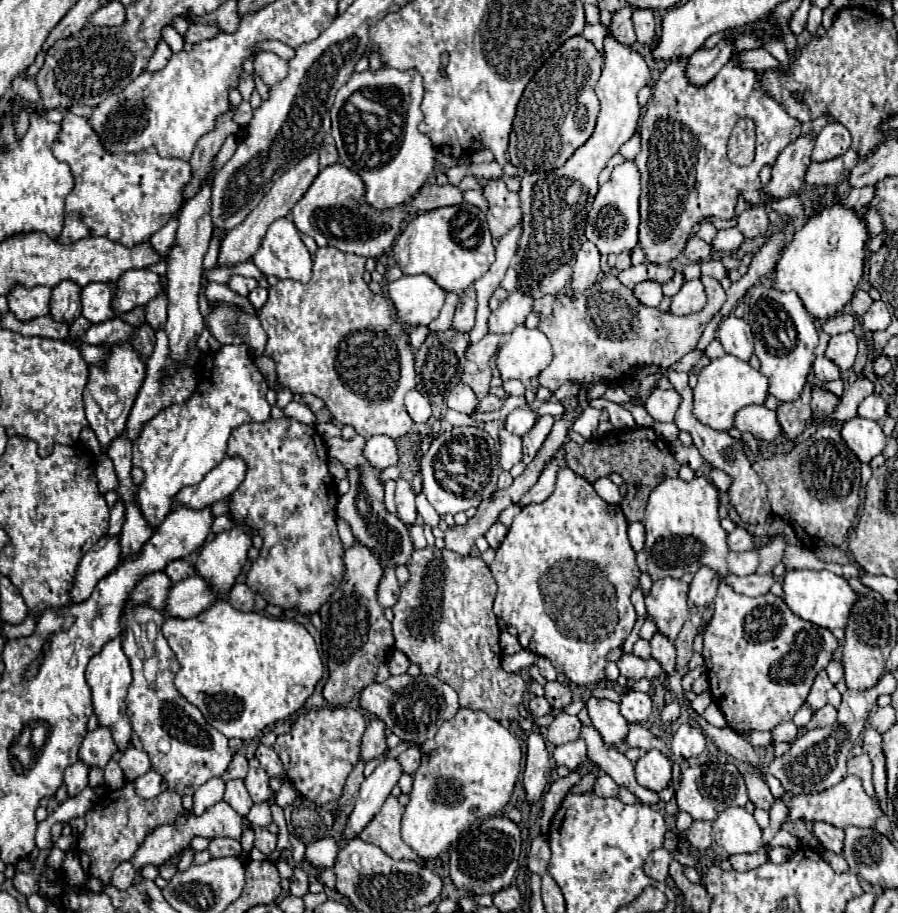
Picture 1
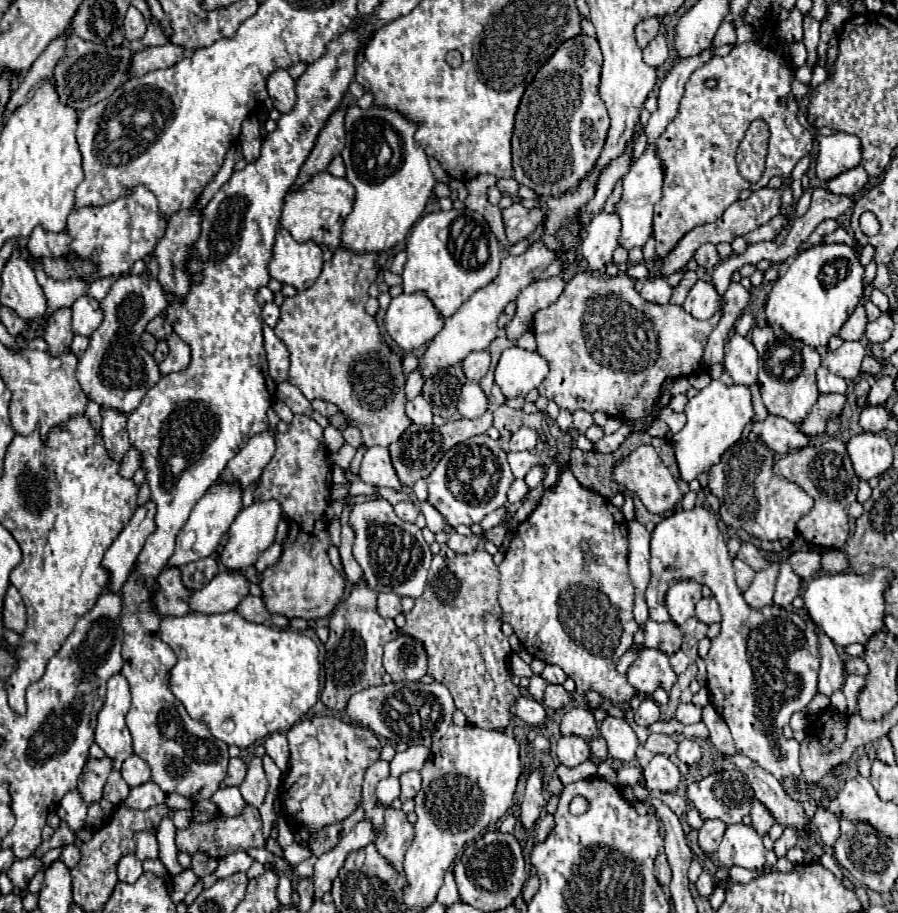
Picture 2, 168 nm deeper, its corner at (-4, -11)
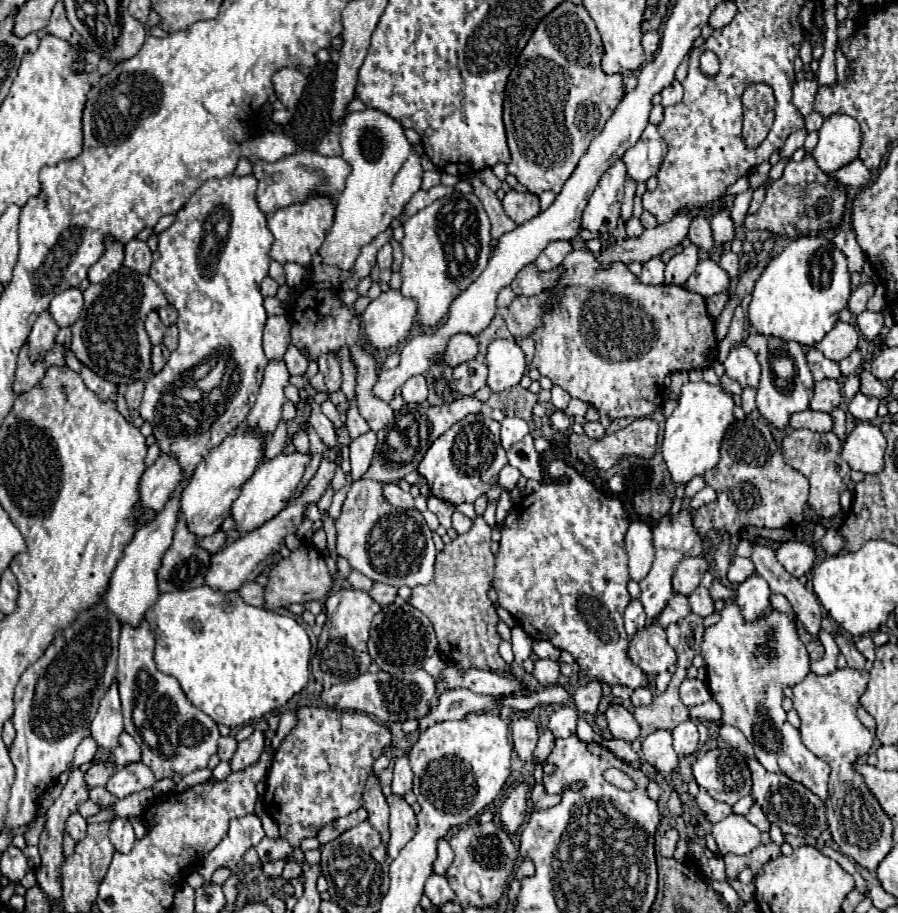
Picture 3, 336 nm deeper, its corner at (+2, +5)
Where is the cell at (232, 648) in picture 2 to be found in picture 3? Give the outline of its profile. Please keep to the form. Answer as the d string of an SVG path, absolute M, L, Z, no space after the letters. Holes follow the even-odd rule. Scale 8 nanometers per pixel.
M210 586L192 588L192 590L186 590L186 592L166 592L166 594L160 594L160 598L156 600L156 604L146 612L146 622L150 624L152 634L156 638L154 660L156 660L158 670L164 672L164 674L168 674L168 676L174 676L180 682L186 698L196 708L200 708L202 712L206 712L216 724L226 724L230 728L238 728L238 726L256 722L264 714L282 708L294 694L298 694L308 684L308 676L310 676L310 640L308 640L308 634L302 628L302 624L294 620L294 618L290 618L290 616L284 616L284 614L278 614L278 612L270 612L270 610L264 610L264 608L250 606L250 604L246 604L240 598L238 592L218 592L218 590L212 590Z

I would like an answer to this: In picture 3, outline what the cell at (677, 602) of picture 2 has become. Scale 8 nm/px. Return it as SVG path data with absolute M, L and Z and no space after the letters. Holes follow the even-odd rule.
M694 556L694 558L684 558L678 568L676 574L672 578L672 586L678 594L690 596L690 592L694 592L694 588L698 588L704 572L710 568L710 562L704 556Z

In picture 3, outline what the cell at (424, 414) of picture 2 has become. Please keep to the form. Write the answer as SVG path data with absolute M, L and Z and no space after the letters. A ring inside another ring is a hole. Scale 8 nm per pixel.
M412 376L402 386L402 398L408 404L422 404L426 400L426 394L428 394L428 388L426 388L424 376Z

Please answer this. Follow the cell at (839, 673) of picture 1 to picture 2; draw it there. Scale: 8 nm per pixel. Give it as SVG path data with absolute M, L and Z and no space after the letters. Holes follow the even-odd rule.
M852 658L844 662L844 672L846 674L858 674L858 676L866 676L868 674L868 666L862 658Z

